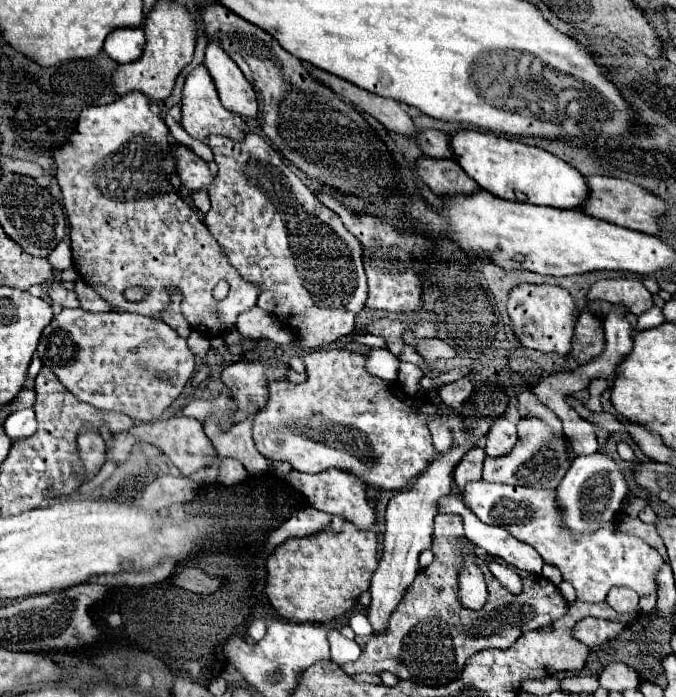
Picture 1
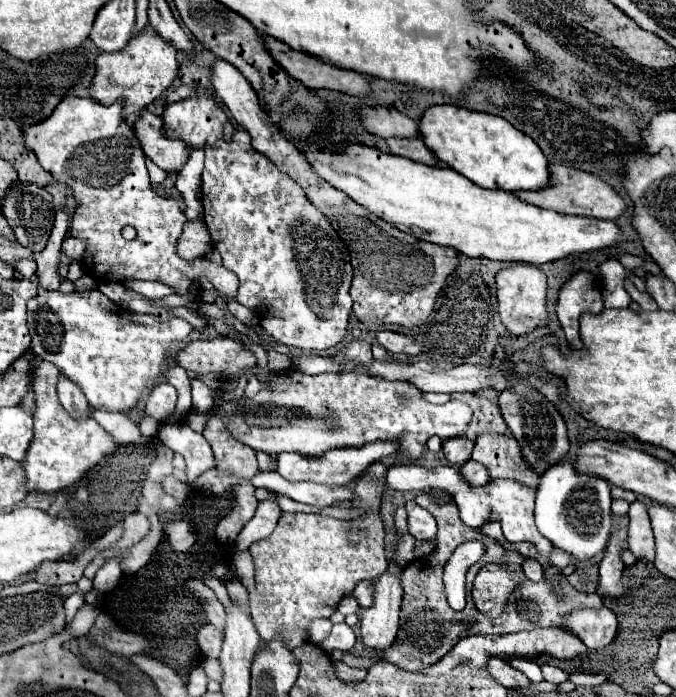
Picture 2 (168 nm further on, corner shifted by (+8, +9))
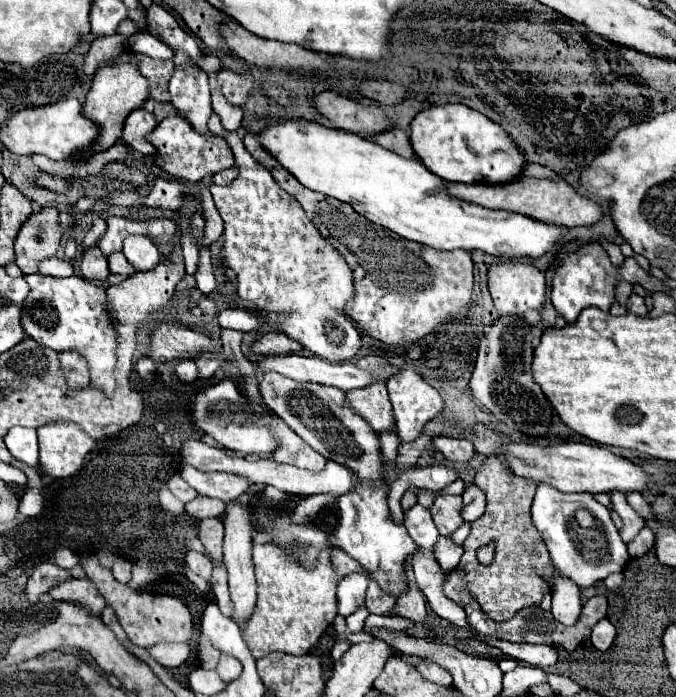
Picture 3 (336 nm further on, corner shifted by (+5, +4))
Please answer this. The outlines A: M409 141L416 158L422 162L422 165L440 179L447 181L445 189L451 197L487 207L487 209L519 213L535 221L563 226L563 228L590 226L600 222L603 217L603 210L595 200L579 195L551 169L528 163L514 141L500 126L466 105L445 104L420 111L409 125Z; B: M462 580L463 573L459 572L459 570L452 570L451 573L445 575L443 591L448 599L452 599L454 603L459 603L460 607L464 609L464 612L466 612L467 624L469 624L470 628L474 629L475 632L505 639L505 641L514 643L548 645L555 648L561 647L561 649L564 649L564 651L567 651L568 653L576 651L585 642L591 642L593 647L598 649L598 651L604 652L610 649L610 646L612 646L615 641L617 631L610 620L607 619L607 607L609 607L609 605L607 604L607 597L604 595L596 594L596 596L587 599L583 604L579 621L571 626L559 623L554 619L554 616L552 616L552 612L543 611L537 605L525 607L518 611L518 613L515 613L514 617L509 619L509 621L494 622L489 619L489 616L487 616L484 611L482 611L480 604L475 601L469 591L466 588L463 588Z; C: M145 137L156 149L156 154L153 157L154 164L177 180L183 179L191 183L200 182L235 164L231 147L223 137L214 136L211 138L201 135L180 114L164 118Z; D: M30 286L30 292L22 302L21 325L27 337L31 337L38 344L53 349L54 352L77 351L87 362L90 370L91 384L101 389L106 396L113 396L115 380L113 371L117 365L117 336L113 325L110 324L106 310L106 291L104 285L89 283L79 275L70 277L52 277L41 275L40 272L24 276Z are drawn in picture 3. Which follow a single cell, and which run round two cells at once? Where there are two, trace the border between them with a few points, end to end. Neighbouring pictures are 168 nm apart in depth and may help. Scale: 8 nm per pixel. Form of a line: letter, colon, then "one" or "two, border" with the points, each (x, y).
A: two, border (526, 161), (521, 173), (507, 183), (447, 182)
B: two, border (606, 618), (602, 618), (591, 629), (589, 641)
C: one
D: one

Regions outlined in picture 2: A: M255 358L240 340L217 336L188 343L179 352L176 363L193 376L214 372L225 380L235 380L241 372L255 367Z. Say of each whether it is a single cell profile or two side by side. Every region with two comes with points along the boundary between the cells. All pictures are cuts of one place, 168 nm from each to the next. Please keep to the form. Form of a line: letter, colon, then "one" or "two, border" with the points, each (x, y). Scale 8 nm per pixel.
A: one

